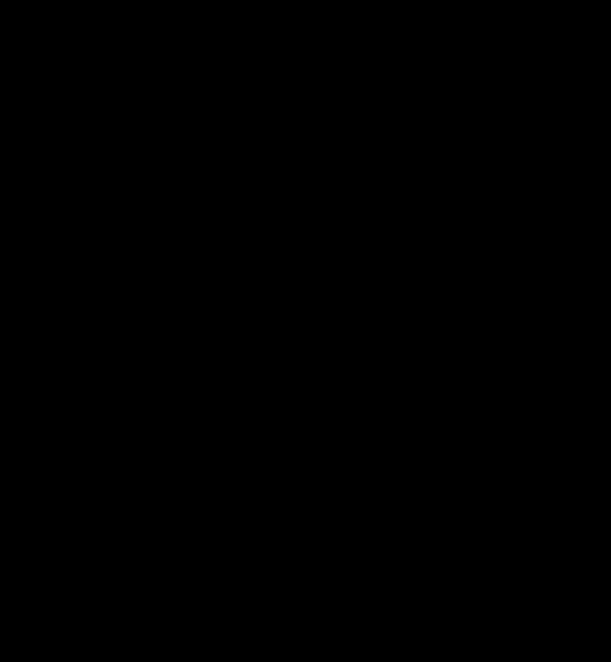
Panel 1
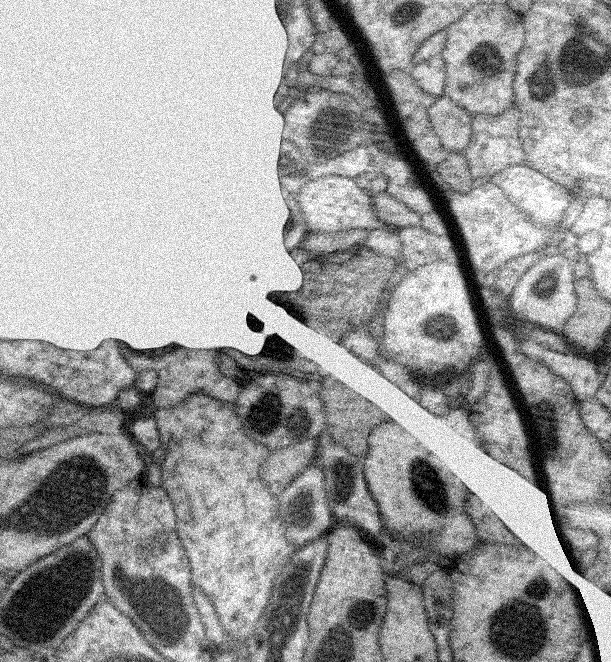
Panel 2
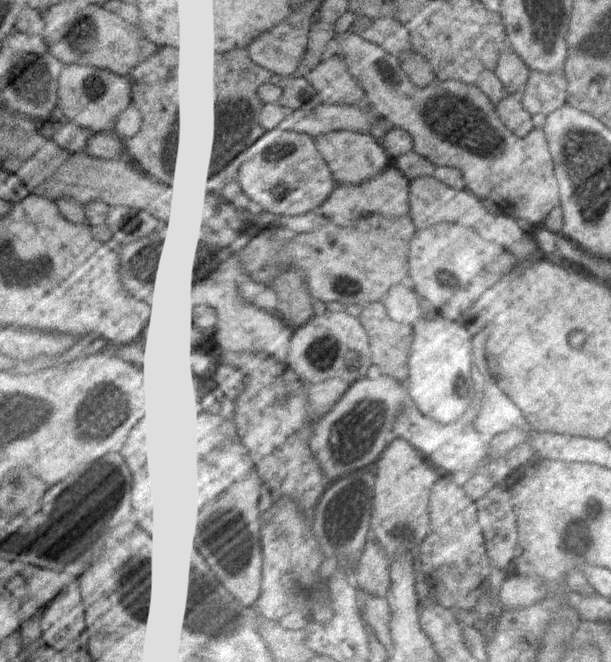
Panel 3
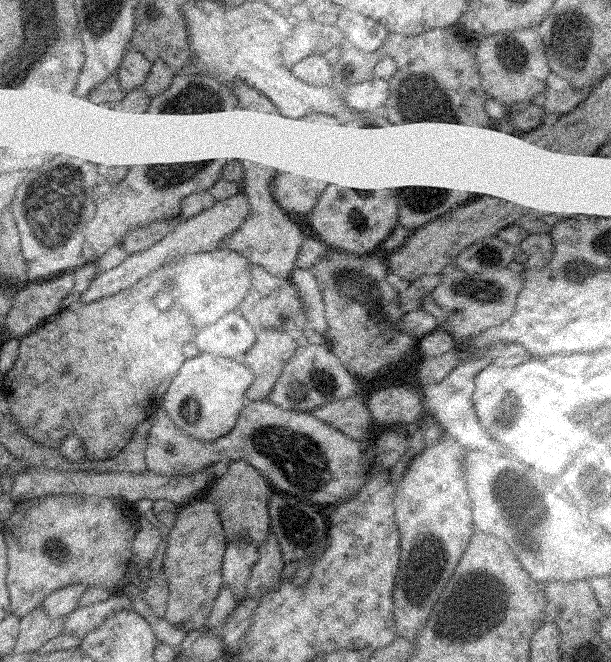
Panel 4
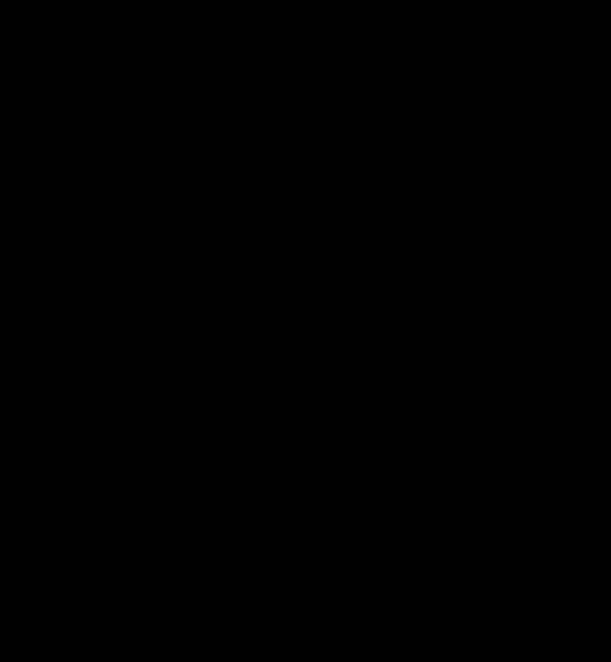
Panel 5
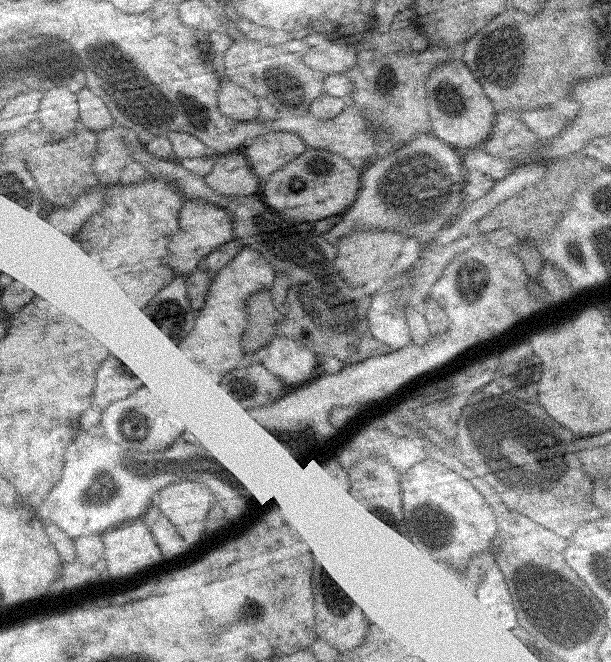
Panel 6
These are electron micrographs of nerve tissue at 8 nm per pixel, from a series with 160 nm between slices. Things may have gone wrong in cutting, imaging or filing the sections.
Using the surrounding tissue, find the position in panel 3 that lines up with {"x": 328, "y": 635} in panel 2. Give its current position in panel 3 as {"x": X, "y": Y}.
{"x": 378, "y": 555}

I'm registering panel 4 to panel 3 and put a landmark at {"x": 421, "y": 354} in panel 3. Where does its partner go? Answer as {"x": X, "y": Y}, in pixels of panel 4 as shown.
{"x": 227, "y": 386}

